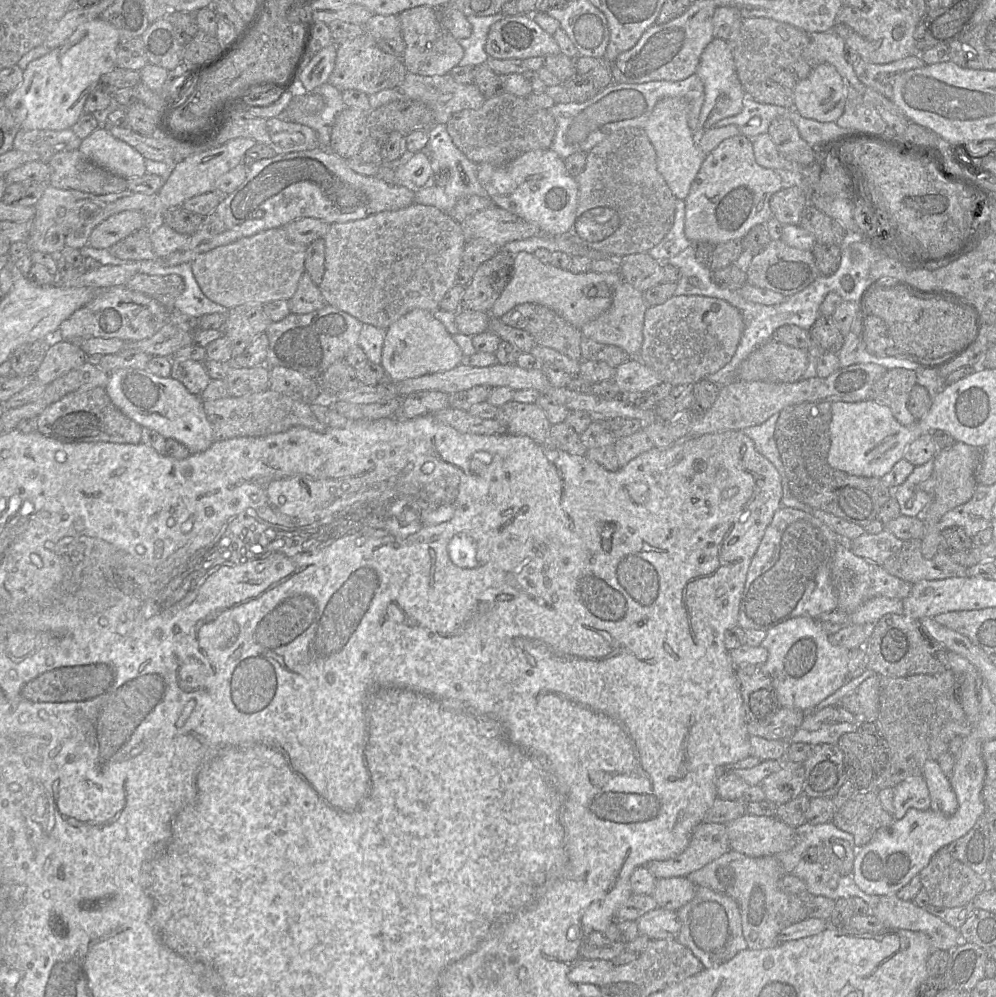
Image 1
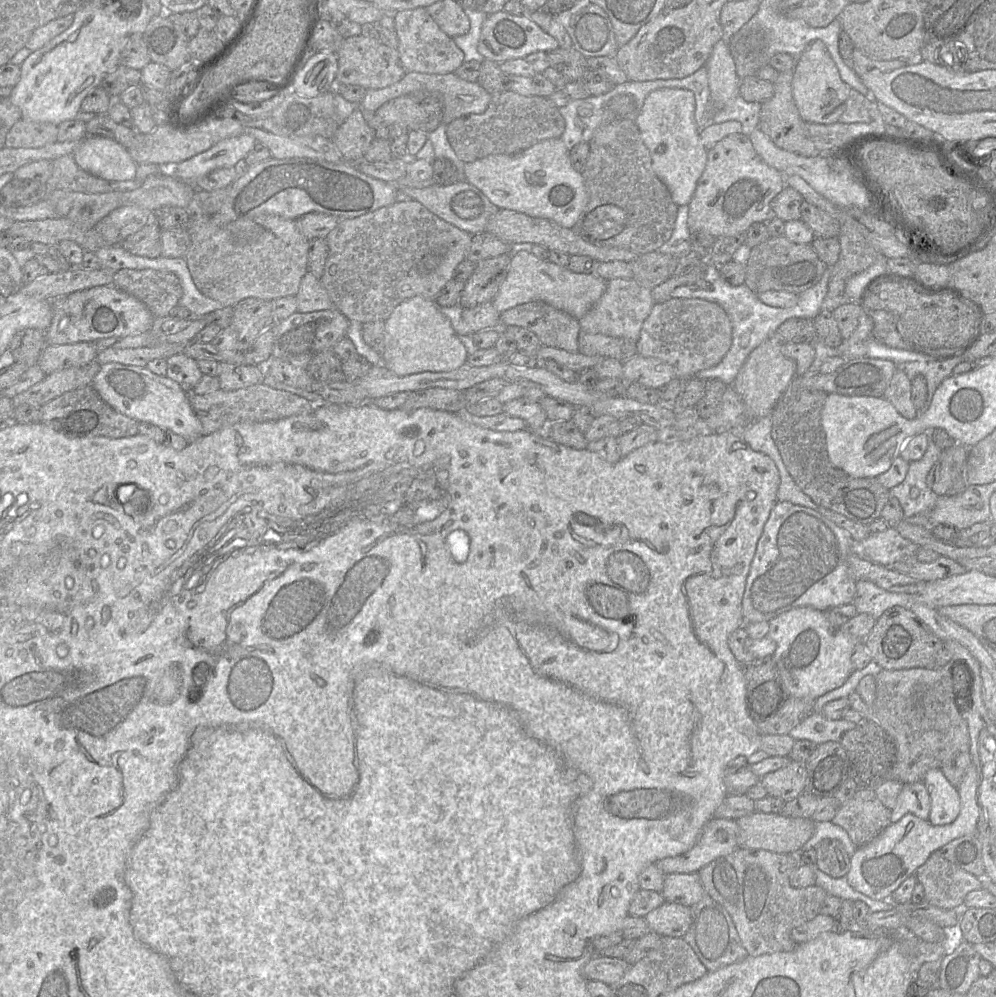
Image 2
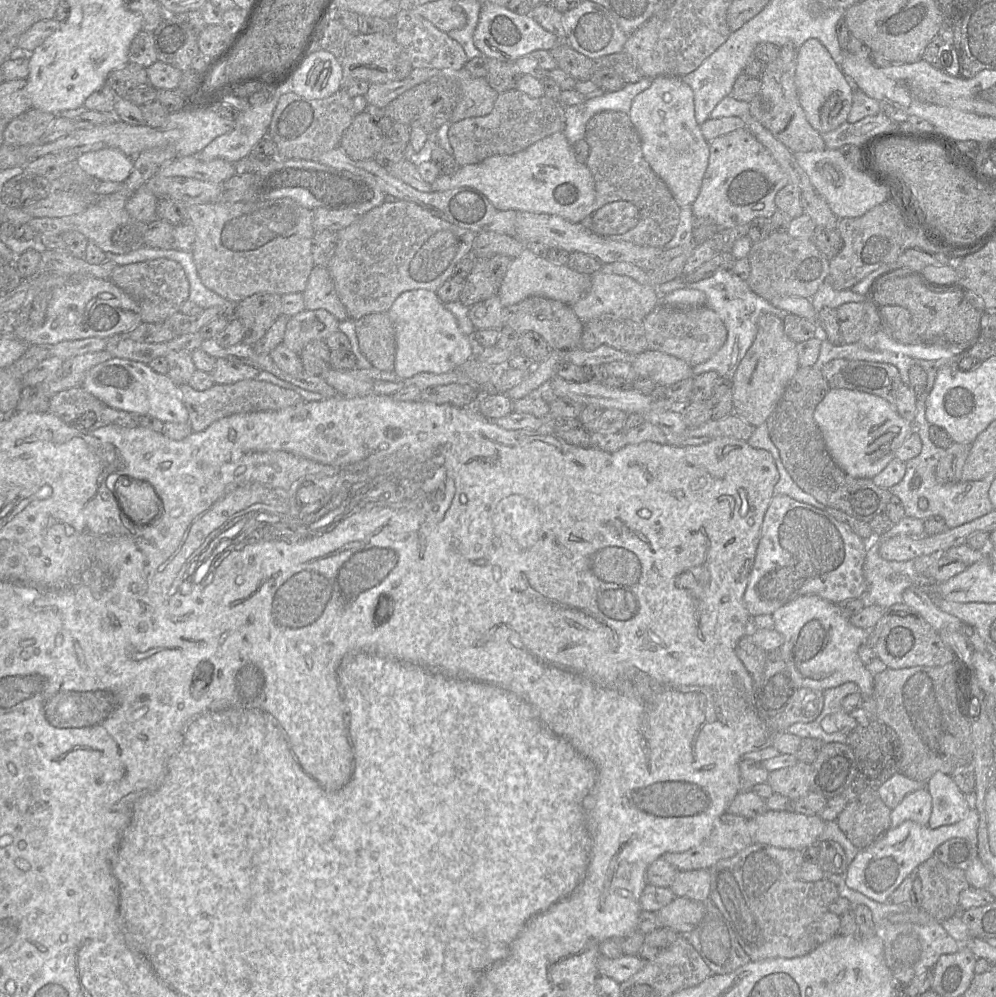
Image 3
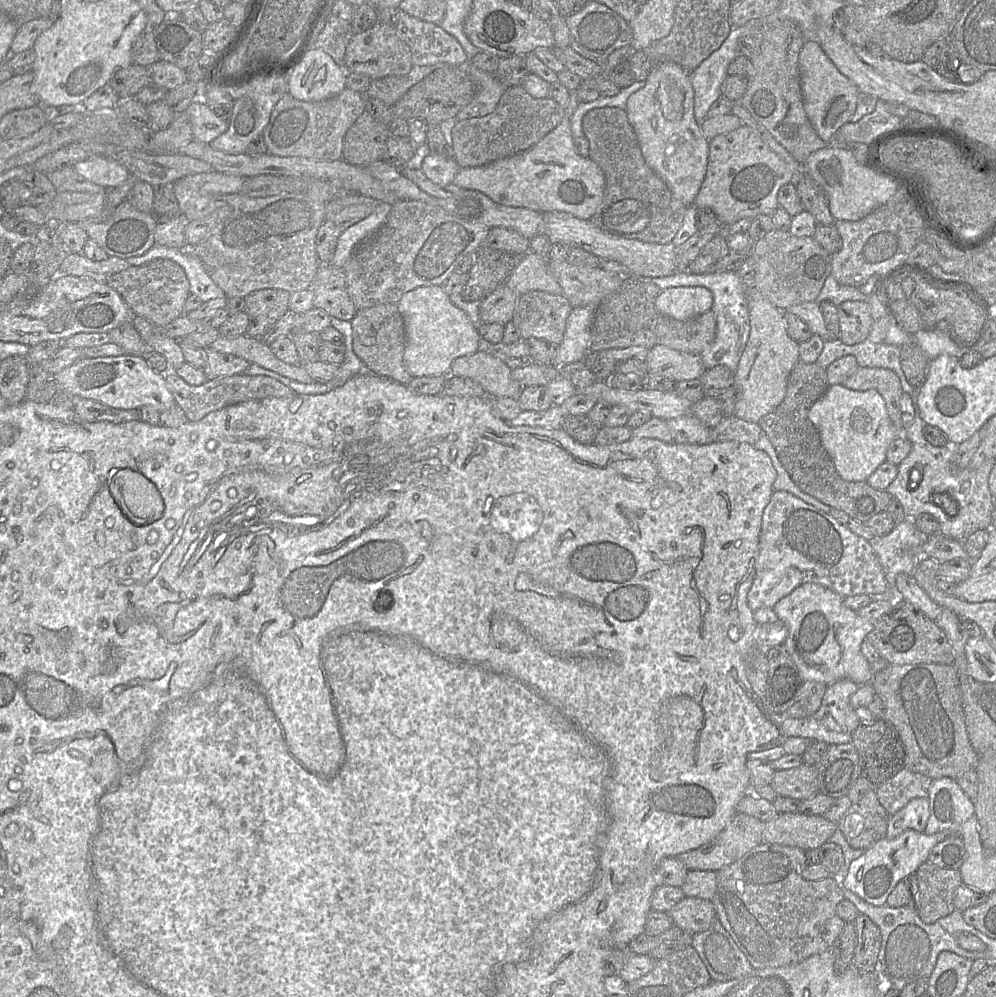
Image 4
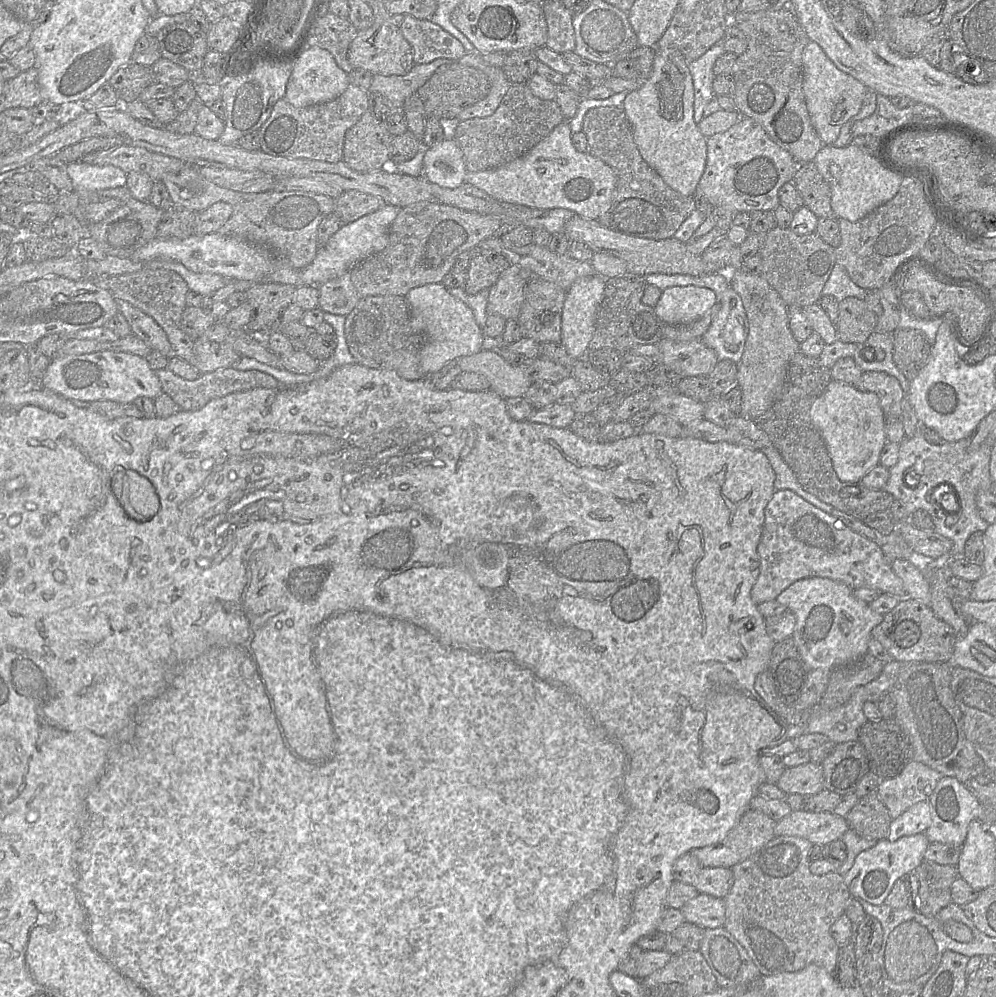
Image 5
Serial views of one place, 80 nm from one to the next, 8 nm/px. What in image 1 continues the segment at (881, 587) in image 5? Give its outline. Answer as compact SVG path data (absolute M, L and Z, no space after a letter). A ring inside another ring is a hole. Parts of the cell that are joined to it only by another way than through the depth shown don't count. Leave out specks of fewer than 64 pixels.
M780 507L767 526L748 568L738 626L744 630L768 631L795 617L816 618L823 613L837 610L838 598L831 580L831 563L839 541L842 540L838 535L811 513L791 507Z

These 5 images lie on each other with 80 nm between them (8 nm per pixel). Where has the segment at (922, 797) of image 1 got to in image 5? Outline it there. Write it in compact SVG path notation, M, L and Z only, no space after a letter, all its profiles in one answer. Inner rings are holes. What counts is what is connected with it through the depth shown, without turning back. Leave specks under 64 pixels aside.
M918 802L896 819L891 820L886 839L890 842L894 842L903 836L924 833L930 825L931 813L929 802Z

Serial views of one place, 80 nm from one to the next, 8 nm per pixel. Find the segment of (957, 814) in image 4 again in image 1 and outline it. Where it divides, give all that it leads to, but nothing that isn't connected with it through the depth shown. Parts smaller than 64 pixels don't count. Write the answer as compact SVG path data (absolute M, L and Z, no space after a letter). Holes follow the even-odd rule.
M927 760L923 766L922 776L930 794L930 809L946 816L953 815L958 809L957 797L938 762Z

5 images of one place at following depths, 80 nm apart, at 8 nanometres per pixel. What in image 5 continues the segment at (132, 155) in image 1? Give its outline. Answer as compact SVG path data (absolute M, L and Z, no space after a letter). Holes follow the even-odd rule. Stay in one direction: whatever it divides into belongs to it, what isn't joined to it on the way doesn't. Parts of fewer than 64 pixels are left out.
M81 161L68 163L67 172L72 190L80 195L99 190L126 187L127 173L112 165L94 165Z

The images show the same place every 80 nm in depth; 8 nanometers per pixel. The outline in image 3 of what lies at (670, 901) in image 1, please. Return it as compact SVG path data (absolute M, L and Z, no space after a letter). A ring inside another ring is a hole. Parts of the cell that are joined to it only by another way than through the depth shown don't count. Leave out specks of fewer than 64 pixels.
M708 870L678 871L669 887L676 897L695 901L710 901L710 874Z

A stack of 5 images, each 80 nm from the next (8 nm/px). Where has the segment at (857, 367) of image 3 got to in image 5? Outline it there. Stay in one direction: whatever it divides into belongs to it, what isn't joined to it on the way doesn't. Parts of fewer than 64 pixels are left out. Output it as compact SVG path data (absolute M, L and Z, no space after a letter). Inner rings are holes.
M866 371L862 372L854 386L860 391L877 394L884 414L887 442L900 444L904 439L902 423L904 391L899 381L885 372Z

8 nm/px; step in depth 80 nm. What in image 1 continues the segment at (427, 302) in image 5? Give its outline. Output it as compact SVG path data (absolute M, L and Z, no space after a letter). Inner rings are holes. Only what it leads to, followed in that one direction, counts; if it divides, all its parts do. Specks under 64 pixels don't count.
M414 309L386 329L380 364L392 383L448 371L462 362L464 355L460 347L445 326L433 316L433 312Z

